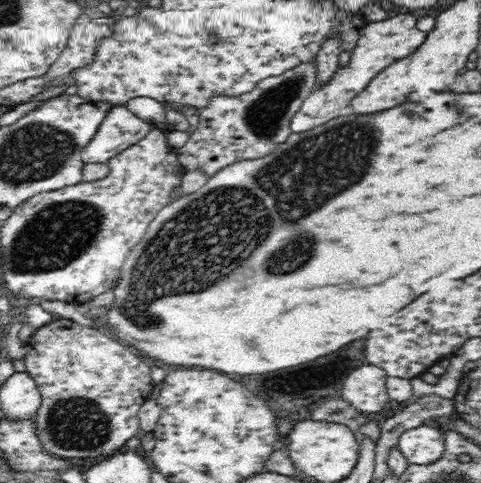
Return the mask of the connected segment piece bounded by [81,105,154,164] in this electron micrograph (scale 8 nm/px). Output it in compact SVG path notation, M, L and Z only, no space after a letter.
M114 105L100 124L94 138L82 149L81 159L88 163L108 163L109 160L142 140L154 126L138 118L125 105Z

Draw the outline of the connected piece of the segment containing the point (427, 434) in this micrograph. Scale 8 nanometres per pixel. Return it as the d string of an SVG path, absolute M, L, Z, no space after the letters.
M422 425L400 434L396 447L410 465L425 465L442 456L445 440L440 429Z

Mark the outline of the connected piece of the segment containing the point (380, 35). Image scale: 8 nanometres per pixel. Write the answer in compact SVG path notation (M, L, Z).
M406 13L368 23L364 27L364 33L356 41L348 66L339 67L326 86L320 85L313 89L310 96L302 103L300 110L294 114L290 122L292 132L308 132L336 116L346 114L346 111L349 111L351 100L362 92L380 71L387 69L392 63L406 58L425 41L427 33L419 30L416 22L418 22L417 18Z

